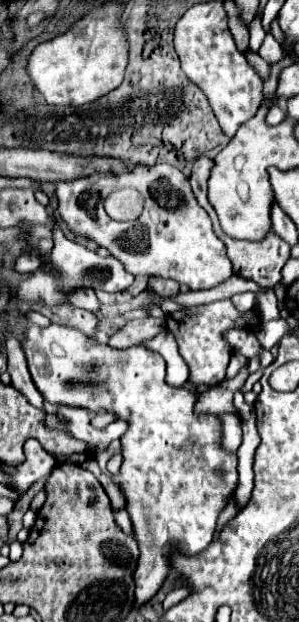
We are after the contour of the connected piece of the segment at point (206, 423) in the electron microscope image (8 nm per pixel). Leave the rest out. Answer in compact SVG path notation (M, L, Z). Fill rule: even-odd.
M29 325L25 333L25 355L35 387L53 405L77 405L89 413L113 413L117 419L127 421L127 431L121 437L121 469L111 477L113 485L127 499L127 513L131 517L133 535L139 545L139 559L135 577L134 606L145 605L161 589L171 571L171 553L197 555L207 549L217 529L217 517L235 492L239 476L236 453L221 447L221 419L217 415L195 415L195 403L199 393L187 387L171 387L165 381L165 359L143 347L133 345L129 349L113 349L107 343L95 343L77 329L49 325L45 329Z

